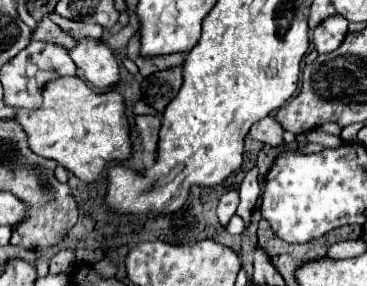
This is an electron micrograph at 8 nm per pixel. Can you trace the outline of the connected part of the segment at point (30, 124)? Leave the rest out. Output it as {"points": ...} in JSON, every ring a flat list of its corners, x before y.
{"points":[[79,77,49,81,43,89,43,107,35,111,17,109,17,123,25,129,33,153,57,161,85,183,99,183,109,165,131,157,131,127,123,97,117,91,99,95]]}

